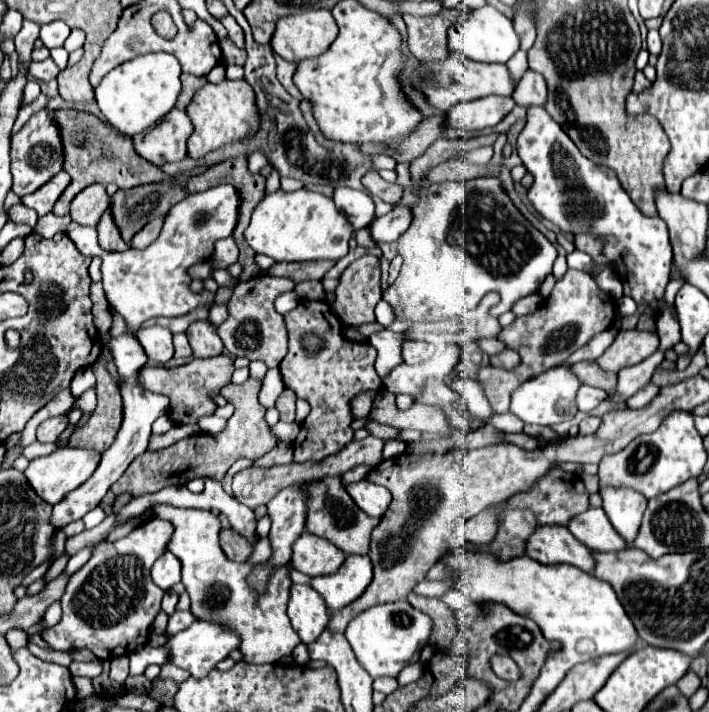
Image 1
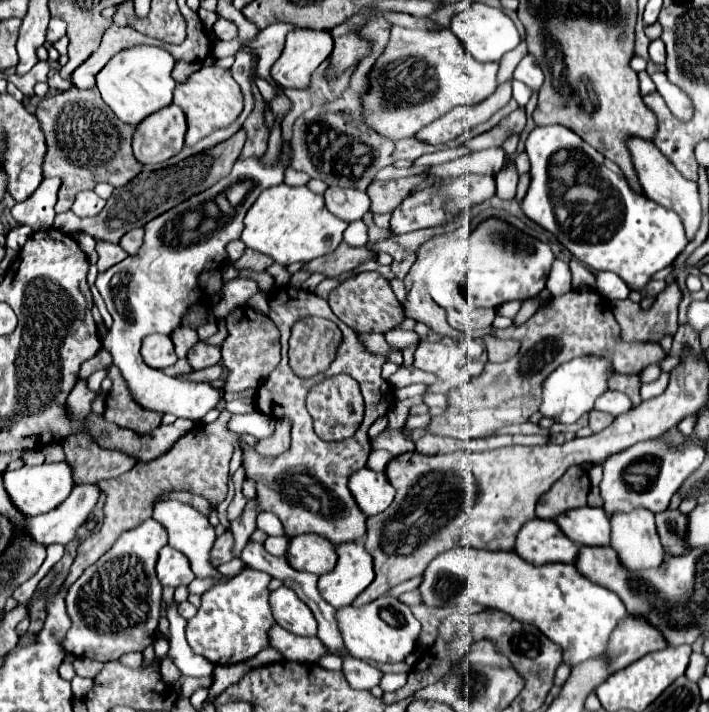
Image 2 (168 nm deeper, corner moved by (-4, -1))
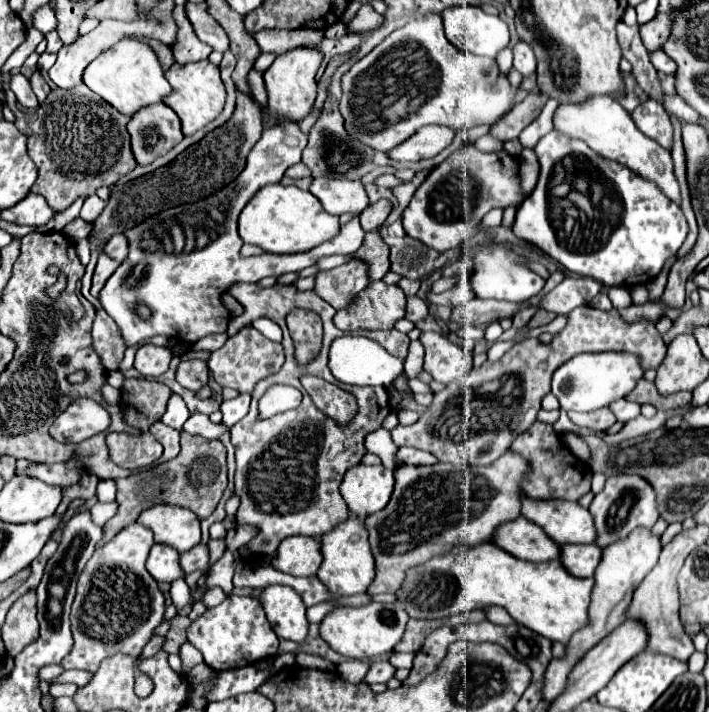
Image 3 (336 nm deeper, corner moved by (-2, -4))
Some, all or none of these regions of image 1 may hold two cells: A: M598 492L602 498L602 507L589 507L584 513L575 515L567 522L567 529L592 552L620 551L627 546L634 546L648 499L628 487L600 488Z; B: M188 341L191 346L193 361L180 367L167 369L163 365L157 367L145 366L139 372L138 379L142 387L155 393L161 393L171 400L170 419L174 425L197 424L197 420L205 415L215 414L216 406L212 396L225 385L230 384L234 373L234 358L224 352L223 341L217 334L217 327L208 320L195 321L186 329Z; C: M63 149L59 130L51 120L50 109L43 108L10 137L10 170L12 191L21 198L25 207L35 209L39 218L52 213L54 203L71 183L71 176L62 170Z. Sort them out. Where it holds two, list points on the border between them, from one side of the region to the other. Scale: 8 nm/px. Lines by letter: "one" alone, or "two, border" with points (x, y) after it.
A: two, border (602, 507), (612, 528), (628, 545)
B: two, border (223, 352), (206, 358), (195, 358)
C: two, border (62, 170), (34, 191), (20, 197)

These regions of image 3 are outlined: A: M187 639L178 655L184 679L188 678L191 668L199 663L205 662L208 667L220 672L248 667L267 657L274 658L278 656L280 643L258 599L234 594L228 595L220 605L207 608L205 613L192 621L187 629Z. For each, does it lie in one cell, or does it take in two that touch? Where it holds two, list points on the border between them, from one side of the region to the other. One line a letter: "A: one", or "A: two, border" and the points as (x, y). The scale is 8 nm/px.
A: two, border (188, 642), (201, 653), (204, 661)

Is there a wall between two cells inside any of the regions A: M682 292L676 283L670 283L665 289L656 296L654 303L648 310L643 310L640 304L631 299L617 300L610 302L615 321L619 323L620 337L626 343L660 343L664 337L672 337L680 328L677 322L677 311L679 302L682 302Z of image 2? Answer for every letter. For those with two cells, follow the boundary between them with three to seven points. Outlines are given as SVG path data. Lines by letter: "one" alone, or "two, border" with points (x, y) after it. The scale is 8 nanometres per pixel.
A: one

